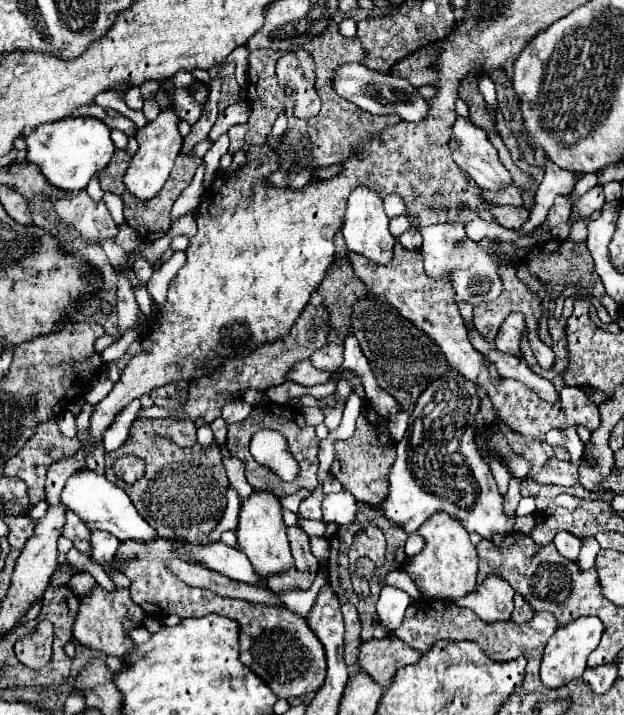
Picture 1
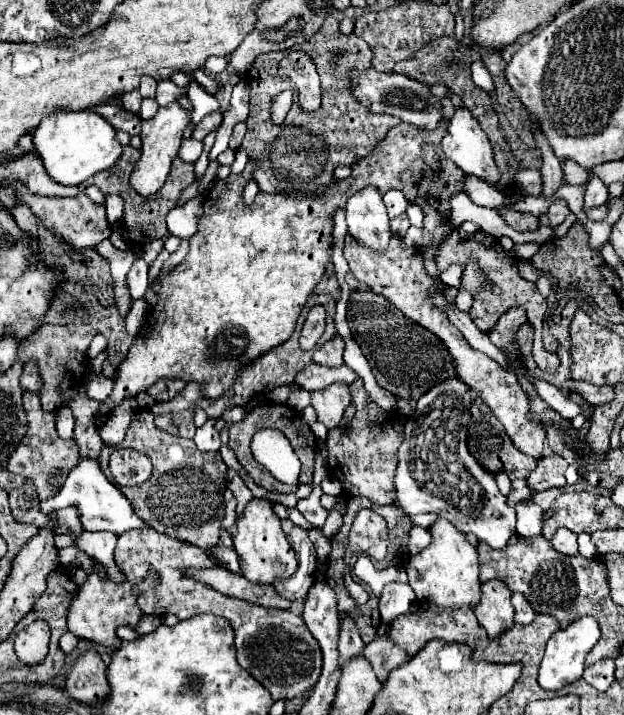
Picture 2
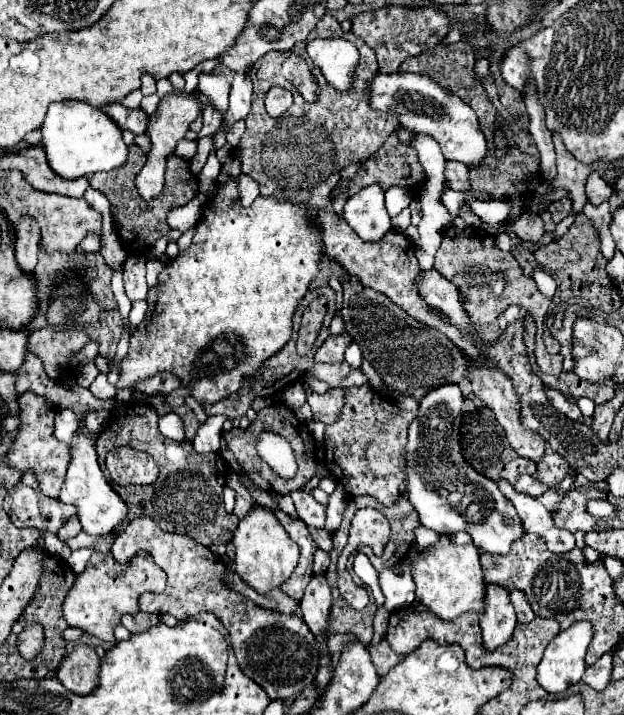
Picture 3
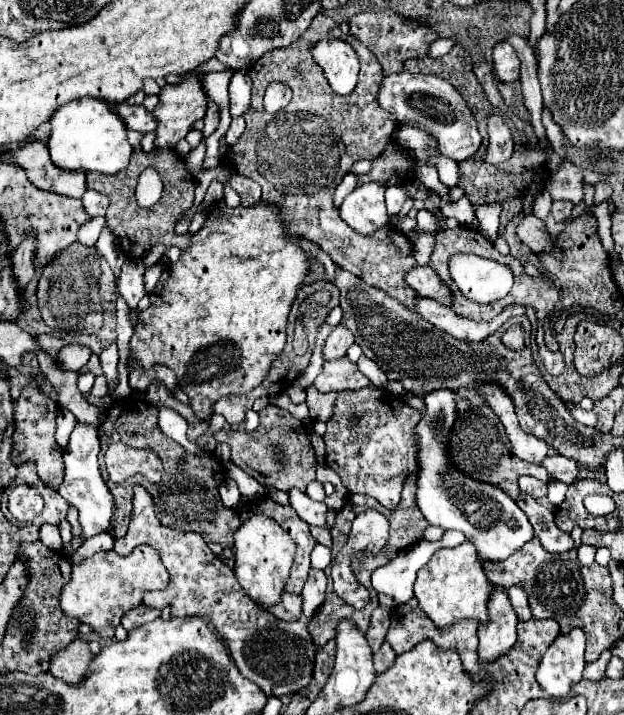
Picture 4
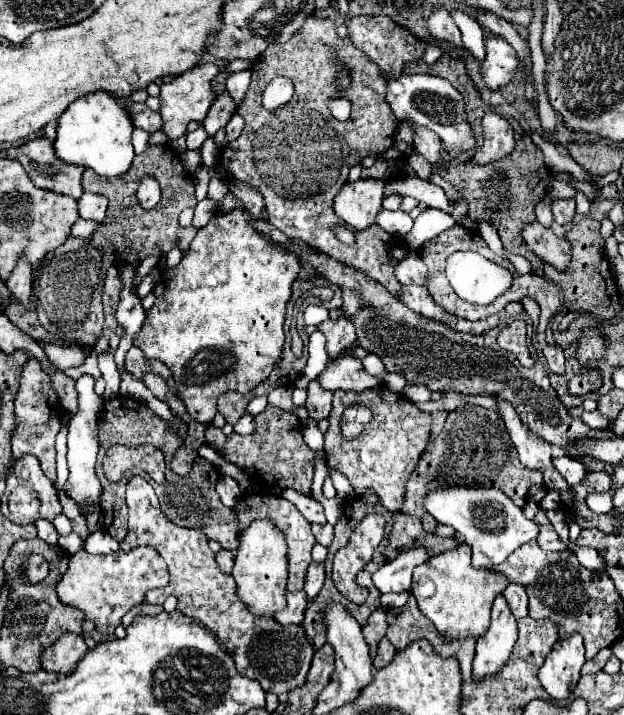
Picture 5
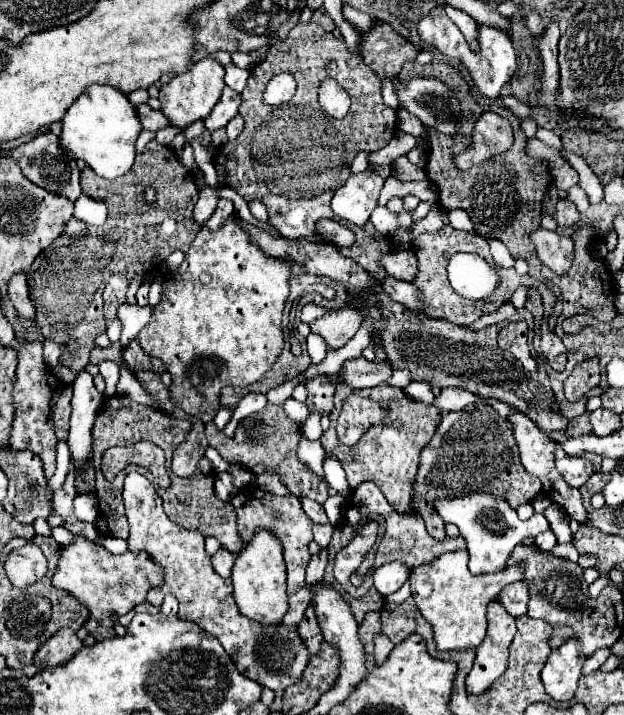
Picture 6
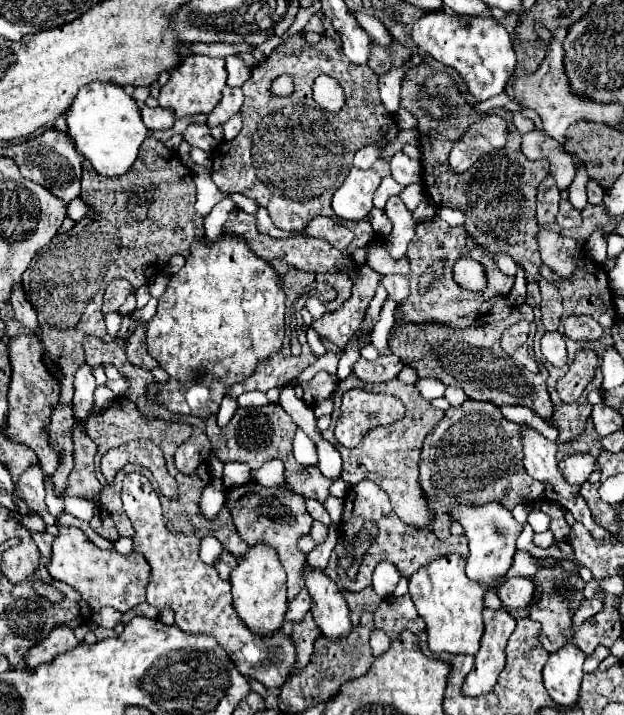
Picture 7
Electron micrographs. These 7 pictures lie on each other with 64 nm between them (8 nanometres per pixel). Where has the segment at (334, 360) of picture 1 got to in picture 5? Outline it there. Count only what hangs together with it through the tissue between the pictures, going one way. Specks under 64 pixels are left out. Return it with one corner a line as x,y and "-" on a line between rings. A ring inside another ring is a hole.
340,318
336,322
326,320
318,328
326,334
326,352
330,358
338,358
356,342
356,330
350,326
350,322
346,322
346,318

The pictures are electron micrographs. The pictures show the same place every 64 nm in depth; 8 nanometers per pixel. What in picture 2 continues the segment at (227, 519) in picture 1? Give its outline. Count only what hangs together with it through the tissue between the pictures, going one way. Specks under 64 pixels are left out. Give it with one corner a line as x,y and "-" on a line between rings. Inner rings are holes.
226,490
224,496
226,496
226,516
222,520
222,528
234,530
234,524
238,520
238,516
236,516
236,498
234,498
234,494
230,490

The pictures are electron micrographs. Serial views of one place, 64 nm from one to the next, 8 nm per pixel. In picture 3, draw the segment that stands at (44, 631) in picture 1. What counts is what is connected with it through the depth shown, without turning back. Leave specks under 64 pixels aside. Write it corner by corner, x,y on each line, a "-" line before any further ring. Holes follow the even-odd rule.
30,624
26,626
26,630
22,630
18,634
18,650
26,660
32,660
34,656
38,656
44,646
44,630
38,624

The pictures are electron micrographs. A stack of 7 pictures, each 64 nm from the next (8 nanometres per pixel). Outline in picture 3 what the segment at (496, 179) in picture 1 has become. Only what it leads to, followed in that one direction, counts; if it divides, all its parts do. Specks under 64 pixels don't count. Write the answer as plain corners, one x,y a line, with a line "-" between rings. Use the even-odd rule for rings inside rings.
394,72
394,74
376,74
368,84
370,106
380,112
398,116
400,124
412,130
412,124
418,128
418,134
430,134
442,148
446,160
456,160
468,168
478,168
484,164
488,142
480,130
474,110
464,104
456,94
446,94
440,84
426,76
412,76

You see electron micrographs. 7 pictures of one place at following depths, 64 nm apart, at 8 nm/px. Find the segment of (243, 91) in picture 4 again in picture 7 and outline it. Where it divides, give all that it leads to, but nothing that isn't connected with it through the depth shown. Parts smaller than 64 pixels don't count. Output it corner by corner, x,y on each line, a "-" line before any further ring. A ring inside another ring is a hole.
238,56
226,58
226,72
228,72
228,86
240,88
250,78
250,68

